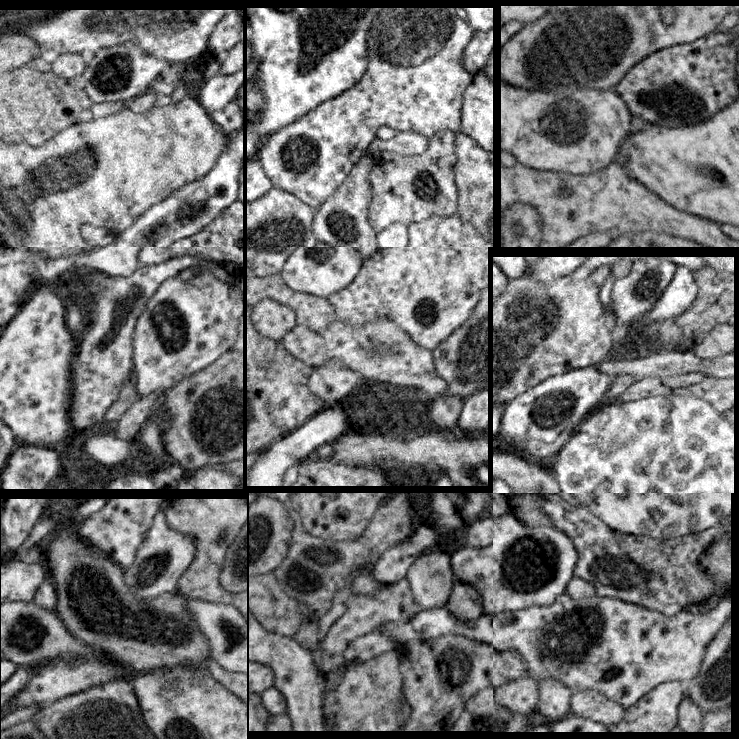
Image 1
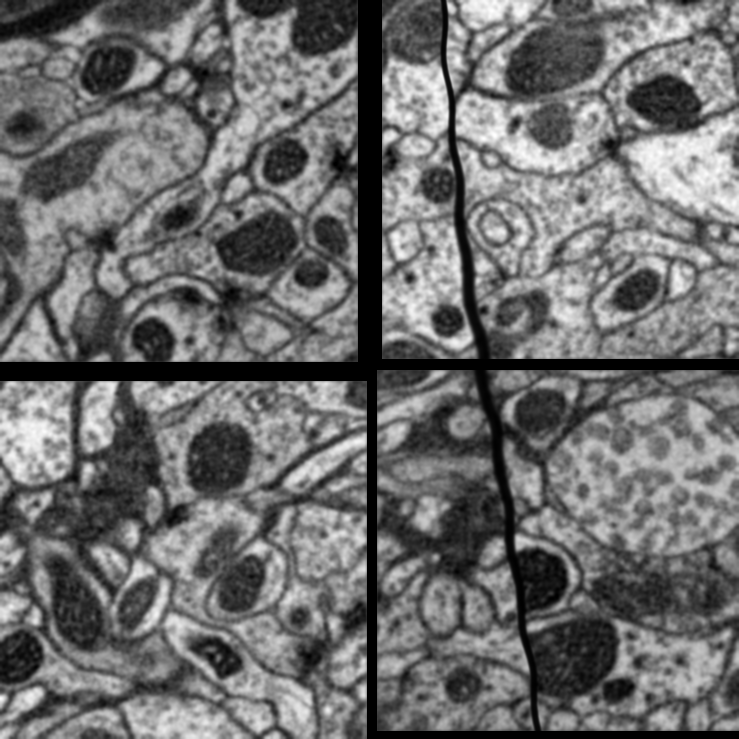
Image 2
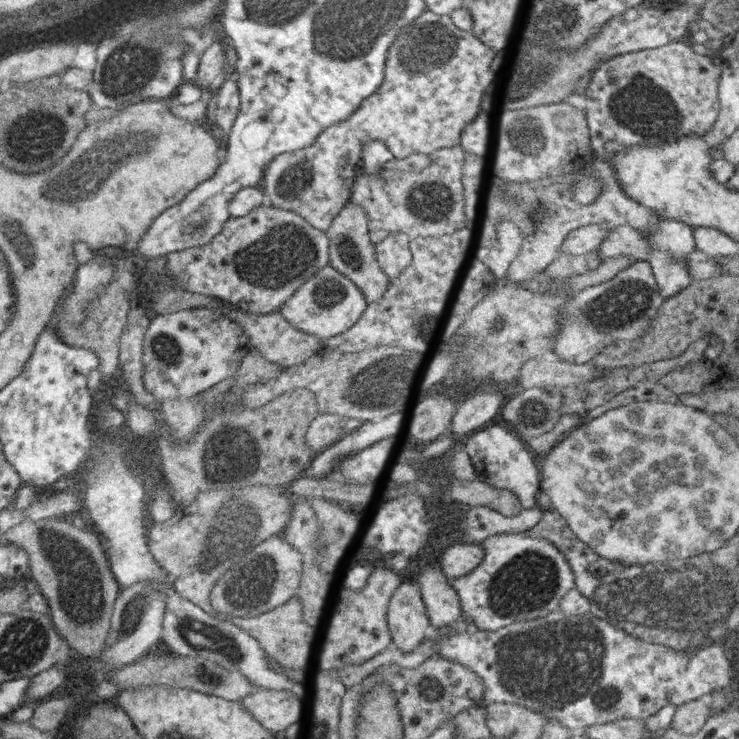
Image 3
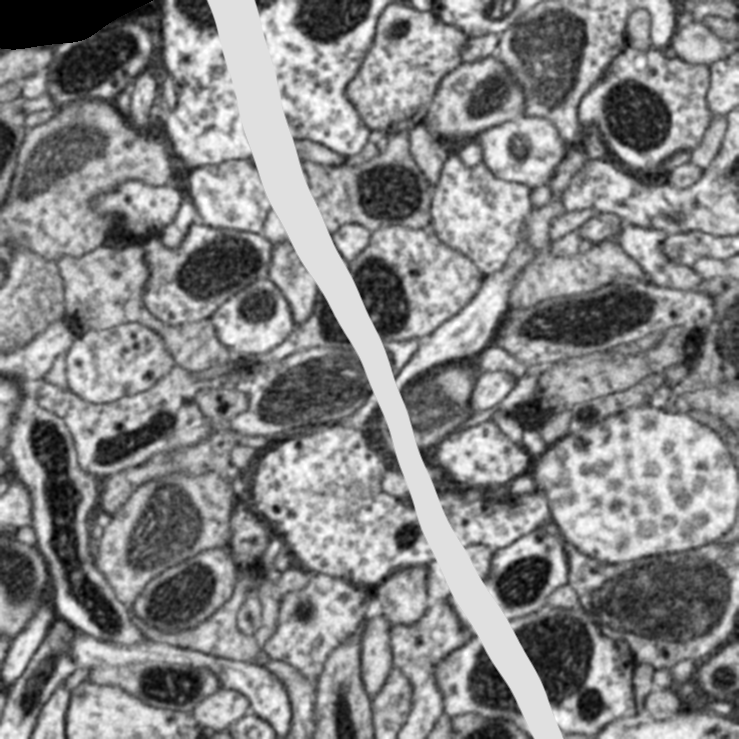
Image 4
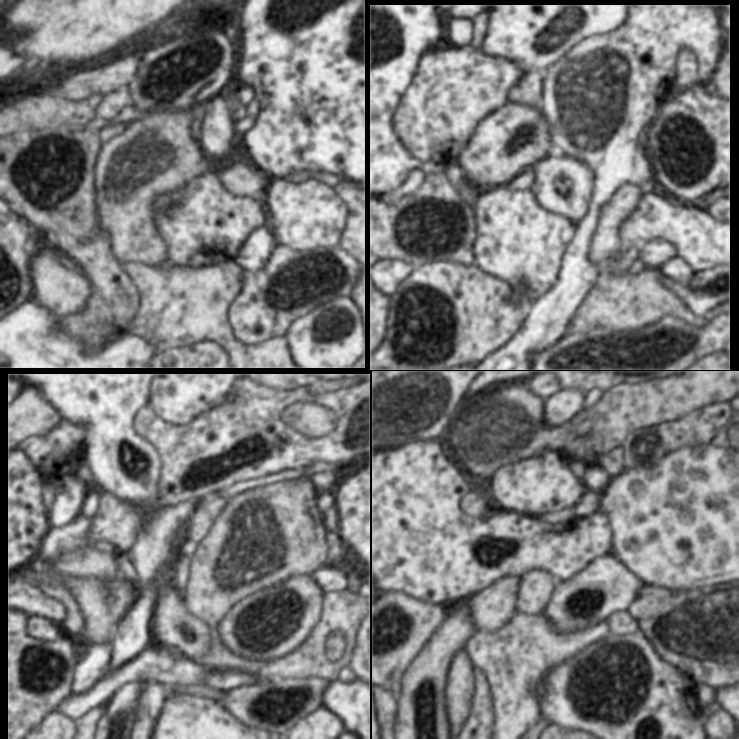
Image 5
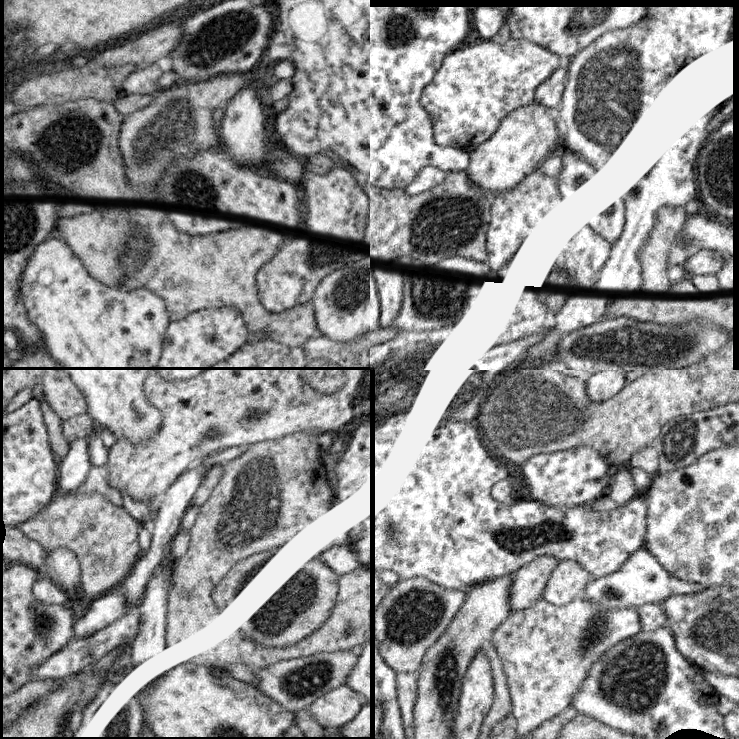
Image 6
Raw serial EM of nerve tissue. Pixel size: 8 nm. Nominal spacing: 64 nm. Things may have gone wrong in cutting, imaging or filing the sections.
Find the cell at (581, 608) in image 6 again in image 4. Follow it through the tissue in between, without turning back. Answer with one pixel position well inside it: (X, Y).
(418, 650)

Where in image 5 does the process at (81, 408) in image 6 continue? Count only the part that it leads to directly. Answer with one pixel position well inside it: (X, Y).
(29, 416)

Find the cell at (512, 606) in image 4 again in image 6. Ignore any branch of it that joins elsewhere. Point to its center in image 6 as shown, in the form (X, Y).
(641, 581)

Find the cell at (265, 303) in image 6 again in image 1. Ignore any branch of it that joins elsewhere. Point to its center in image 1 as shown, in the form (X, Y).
(258, 245)

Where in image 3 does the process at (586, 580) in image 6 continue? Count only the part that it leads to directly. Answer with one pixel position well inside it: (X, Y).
(460, 560)

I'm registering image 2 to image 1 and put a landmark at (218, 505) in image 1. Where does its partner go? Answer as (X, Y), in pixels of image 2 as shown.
(211, 531)

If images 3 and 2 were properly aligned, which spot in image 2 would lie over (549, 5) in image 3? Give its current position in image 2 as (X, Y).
(578, 1)

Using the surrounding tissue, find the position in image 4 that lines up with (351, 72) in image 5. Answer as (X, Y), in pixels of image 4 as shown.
(312, 42)

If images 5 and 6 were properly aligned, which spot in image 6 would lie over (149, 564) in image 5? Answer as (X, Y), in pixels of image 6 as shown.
(154, 523)

